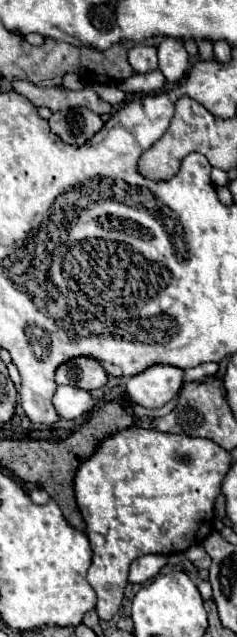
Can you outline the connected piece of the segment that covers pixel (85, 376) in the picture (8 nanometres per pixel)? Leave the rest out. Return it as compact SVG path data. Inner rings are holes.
M75 357L65 361L57 371L55 371L55 381L57 385L73 385L85 391L99 389L107 383L107 373L99 365L97 359L93 357Z

